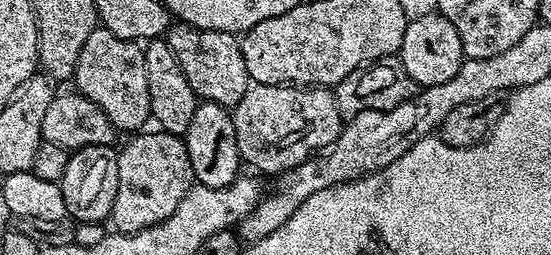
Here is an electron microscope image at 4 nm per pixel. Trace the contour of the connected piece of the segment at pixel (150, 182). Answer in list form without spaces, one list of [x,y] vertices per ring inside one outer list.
[[[163,130],[148,131],[133,135],[129,139],[133,140],[124,149],[121,147],[116,157],[118,194],[114,198],[110,224],[120,234],[141,232],[170,218],[170,214],[178,210],[178,202],[194,187],[188,147],[183,139]]]

